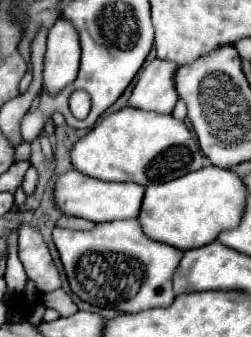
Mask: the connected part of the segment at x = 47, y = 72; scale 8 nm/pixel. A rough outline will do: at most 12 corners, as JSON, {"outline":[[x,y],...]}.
{"outline":[[57,21],[47,35],[43,91],[57,95],[75,81],[79,37]]}

